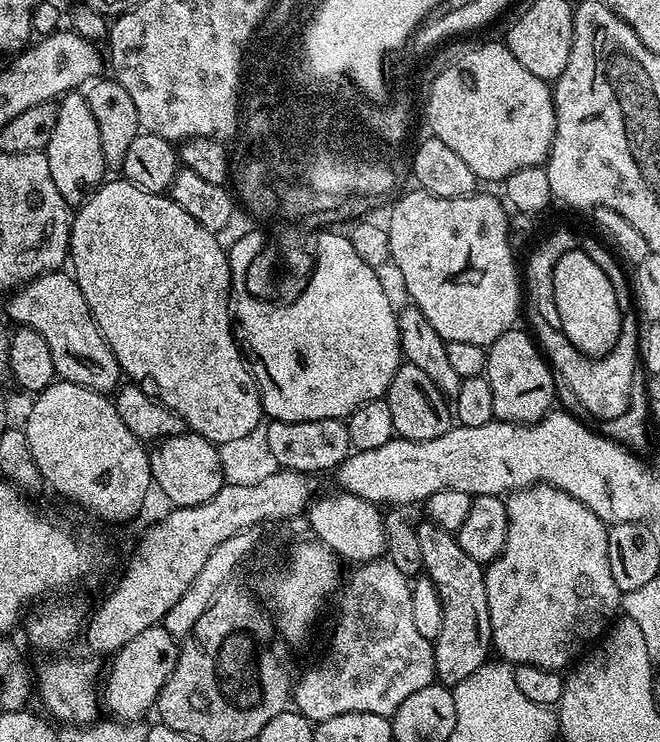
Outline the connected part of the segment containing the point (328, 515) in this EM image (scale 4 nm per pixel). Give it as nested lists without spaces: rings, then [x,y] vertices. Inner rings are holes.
[[[340,494],[336,496],[324,496],[315,501],[307,509],[306,519],[312,523],[315,537],[320,540],[325,547],[331,549],[343,561],[353,560],[353,565],[369,564],[371,560],[379,560],[387,553],[388,535],[386,534],[386,526],[384,525],[384,512],[381,511],[375,503],[367,501],[366,498],[354,497],[352,495]]]

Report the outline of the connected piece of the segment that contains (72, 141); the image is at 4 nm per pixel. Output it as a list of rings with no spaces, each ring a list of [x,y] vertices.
[[[80,90],[66,92],[59,97],[55,118],[54,130],[46,137],[50,178],[54,178],[58,194],[62,194],[69,206],[79,206],[105,179],[106,165],[102,154],[102,137],[98,134],[98,122],[94,122],[94,114],[90,114],[87,95]]]

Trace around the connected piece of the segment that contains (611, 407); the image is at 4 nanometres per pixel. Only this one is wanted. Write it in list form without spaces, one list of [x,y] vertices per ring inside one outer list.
[[[635,311],[623,313],[618,342],[607,354],[599,358],[584,356],[571,342],[565,339],[559,341],[560,348],[552,348],[546,352],[546,359],[555,375],[563,383],[568,384],[584,412],[597,416],[600,422],[614,419],[626,411],[631,402],[631,386],[638,375],[640,358],[640,338],[642,324]]]

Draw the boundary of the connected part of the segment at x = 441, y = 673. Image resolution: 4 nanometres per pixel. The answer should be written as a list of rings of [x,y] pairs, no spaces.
[[[431,522],[416,524],[418,546],[422,546],[423,571],[428,572],[440,599],[440,629],[434,635],[432,653],[436,667],[435,679],[445,686],[460,684],[490,656],[492,631],[486,602],[484,568],[466,550],[462,550],[455,535]]]

